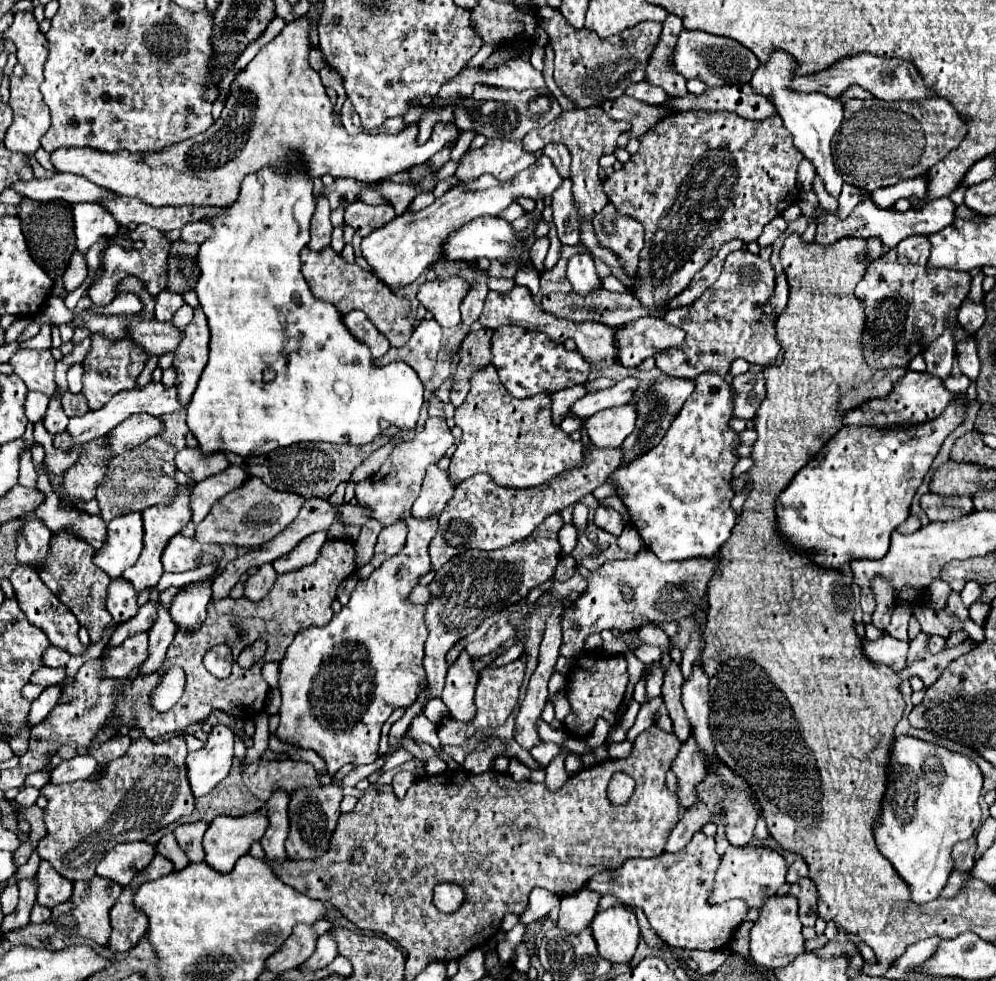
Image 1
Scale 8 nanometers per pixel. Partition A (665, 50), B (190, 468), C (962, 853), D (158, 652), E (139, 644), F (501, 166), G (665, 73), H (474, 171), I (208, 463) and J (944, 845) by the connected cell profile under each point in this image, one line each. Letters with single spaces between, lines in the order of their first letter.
A G
B I
C
D
E
F H
J

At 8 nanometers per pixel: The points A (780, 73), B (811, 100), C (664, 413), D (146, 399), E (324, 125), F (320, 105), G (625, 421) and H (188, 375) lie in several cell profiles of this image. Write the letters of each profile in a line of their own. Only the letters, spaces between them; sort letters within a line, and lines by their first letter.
A B
C
D
E F
G
H

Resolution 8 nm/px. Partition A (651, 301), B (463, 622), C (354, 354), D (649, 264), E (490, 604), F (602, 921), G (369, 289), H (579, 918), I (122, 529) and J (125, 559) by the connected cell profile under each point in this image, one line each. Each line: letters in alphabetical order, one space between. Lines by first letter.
A D
B E
C
F
G
H
I J

